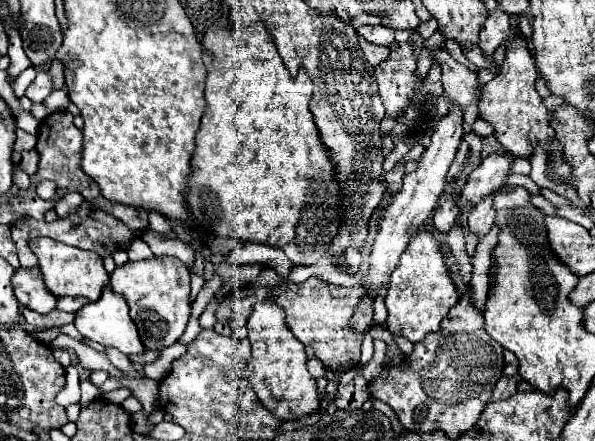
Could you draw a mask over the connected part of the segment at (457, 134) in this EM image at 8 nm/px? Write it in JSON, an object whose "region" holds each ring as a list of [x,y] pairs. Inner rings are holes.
{"region":[[[452,104],[448,116],[440,118],[438,122],[432,120],[430,122],[434,128],[434,134],[430,138],[430,144],[426,146],[422,158],[418,160],[418,166],[414,172],[404,174],[402,178],[402,188],[396,192],[396,196],[392,198],[392,202],[386,206],[386,212],[380,220],[380,228],[378,228],[378,236],[374,240],[372,252],[370,252],[370,260],[368,260],[368,272],[362,280],[356,280],[356,284],[360,284],[364,288],[364,296],[362,302],[358,304],[358,310],[354,310],[354,318],[352,318],[352,326],[354,330],[358,330],[358,334],[366,334],[372,328],[374,322],[374,298],[378,296],[378,290],[382,286],[388,284],[390,274],[396,270],[400,254],[406,250],[410,238],[418,232],[418,228],[424,224],[424,220],[434,212],[440,194],[446,188],[446,174],[448,168],[456,156],[458,144],[462,140],[462,108],[458,104]]]}

